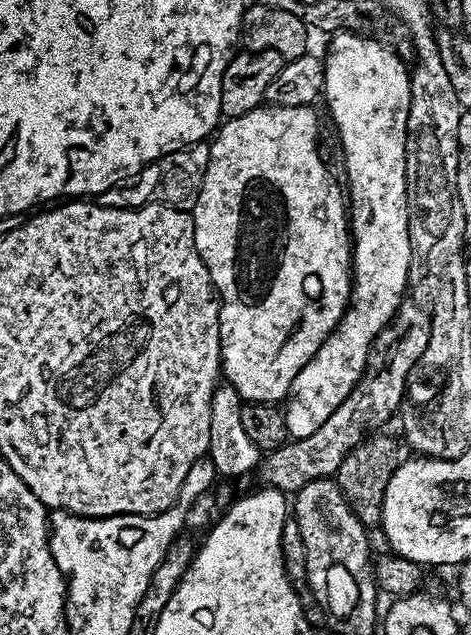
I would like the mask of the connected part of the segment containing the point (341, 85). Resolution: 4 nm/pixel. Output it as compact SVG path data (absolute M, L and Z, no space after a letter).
M340 31L332 37L329 44L329 57L323 60L323 100L329 103L329 112L333 115L335 135L340 143L345 158L345 180L349 184L347 188L347 204L351 209L351 287L347 292L347 307L337 321L336 327L330 332L329 337L322 342L319 350L311 357L306 364L295 374L292 384L289 385L287 399L283 404L285 413L285 431L290 437L296 438L315 434L317 426L324 422L326 413L343 403L354 389L354 381L349 378L349 372L345 368L361 370L365 367L365 358L368 350L378 333L388 325L397 307L403 300L405 283L409 280L409 259L415 256L411 242L409 241L409 227L407 226L407 190L405 189L405 119L409 113L409 73L407 64L402 57L398 56L391 48L386 48L377 40L369 40L365 36L359 36L355 32Z

